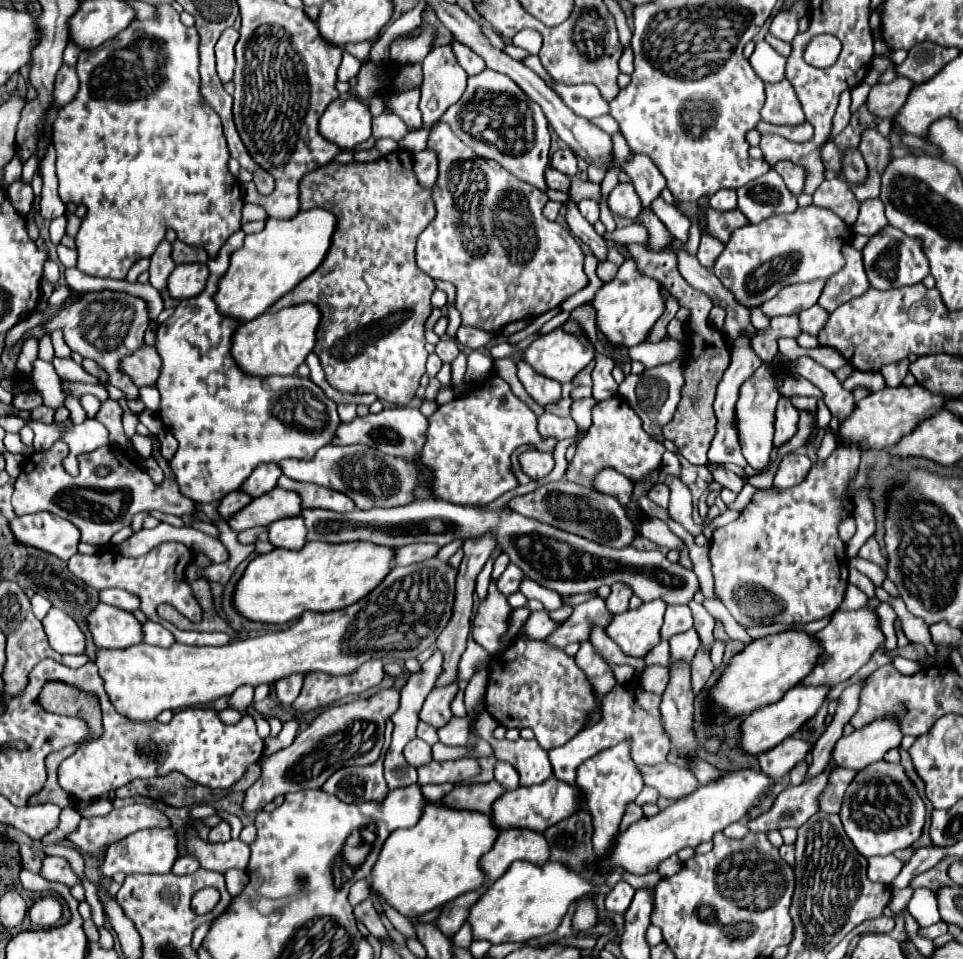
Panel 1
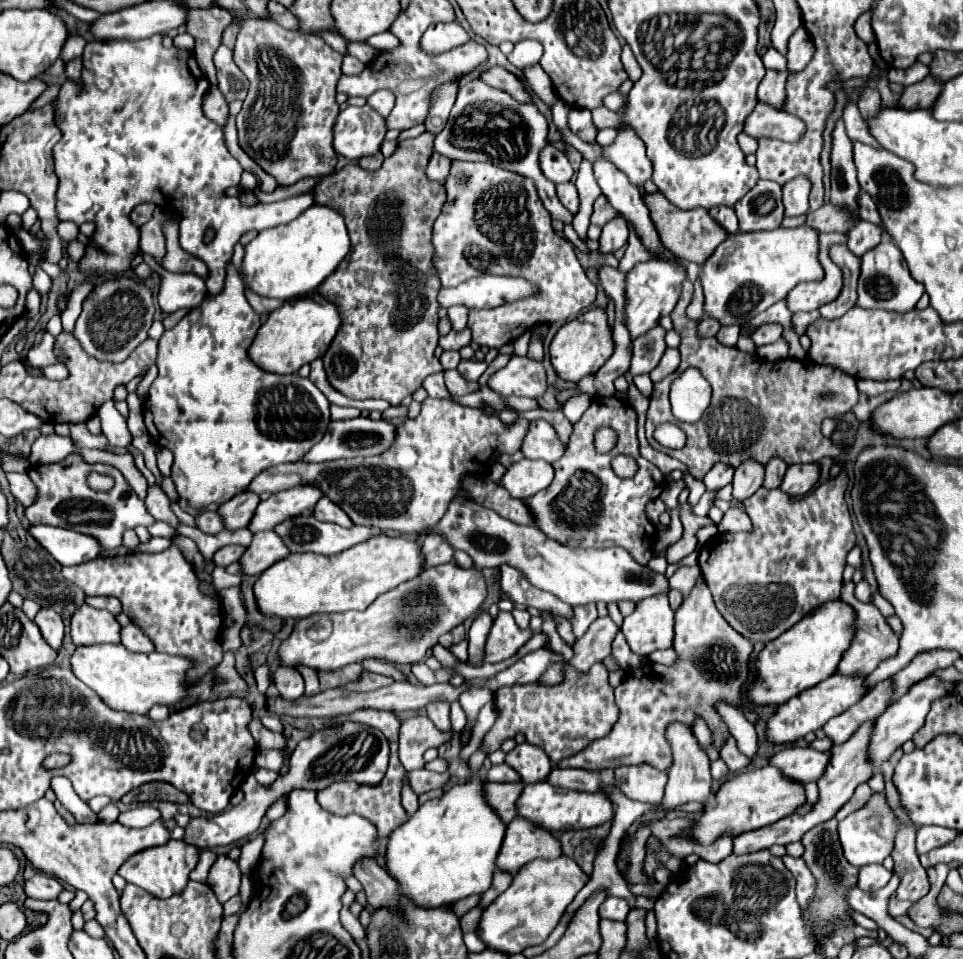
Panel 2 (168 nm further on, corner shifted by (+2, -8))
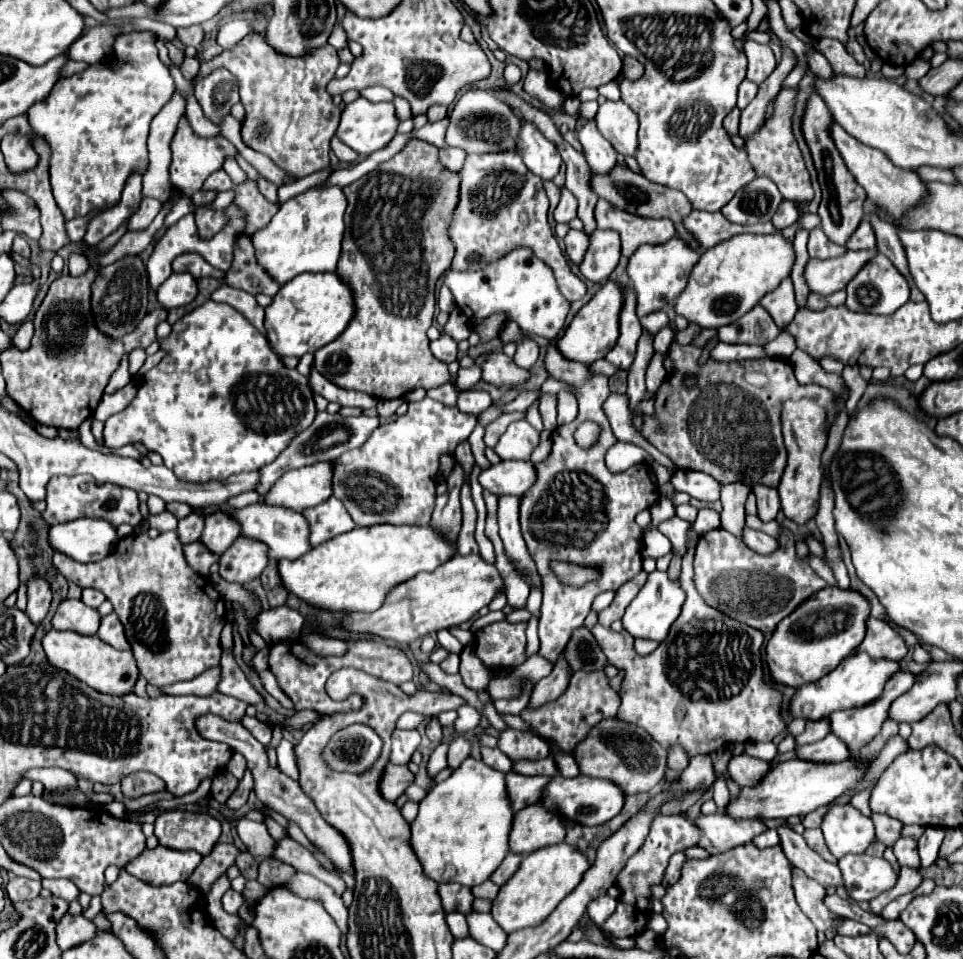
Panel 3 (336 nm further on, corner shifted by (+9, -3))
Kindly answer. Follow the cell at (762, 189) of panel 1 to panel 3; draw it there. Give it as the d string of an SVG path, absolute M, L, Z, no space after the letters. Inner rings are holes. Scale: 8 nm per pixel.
M759 176L741 188L741 192L737 192L737 196L733 196L733 200L721 212L735 224L759 224L769 222L781 202L783 196L773 180Z

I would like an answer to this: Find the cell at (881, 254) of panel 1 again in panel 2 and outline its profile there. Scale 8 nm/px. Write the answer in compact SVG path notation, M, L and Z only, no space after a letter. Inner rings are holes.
M884 239L878 247L862 255L862 271L858 279L858 307L864 309L888 309L888 311L910 311L916 307L918 299L924 295L924 285L920 285L910 273L900 249Z

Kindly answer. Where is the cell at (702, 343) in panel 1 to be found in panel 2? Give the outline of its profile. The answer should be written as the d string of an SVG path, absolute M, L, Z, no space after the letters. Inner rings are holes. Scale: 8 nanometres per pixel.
M686 279L682 285L680 301L670 315L674 321L674 329L682 337L682 363L672 375L662 379L660 383L654 383L654 391L650 395L650 409L646 415L646 439L650 441L650 445L688 465L688 471L694 479L702 479L716 461L738 467L748 457L754 457L764 465L768 463L768 457L774 455L788 461L788 465L816 463L822 457L838 457L842 447L834 445L828 437L822 437L820 423L822 419L842 415L856 405L856 379L836 367L814 365L812 369L808 369L802 361L790 357L776 363L754 359L748 353L722 345L714 337L700 337L700 319L694 321L686 315L686 307L692 303L692 295L692 281ZM688 367L700 369L704 379L712 385L712 403L706 409L704 417L692 425L678 421L672 415L668 401L672 381L678 379ZM662 423L674 423L686 433L686 445L682 449L662 447L654 439L654 431Z

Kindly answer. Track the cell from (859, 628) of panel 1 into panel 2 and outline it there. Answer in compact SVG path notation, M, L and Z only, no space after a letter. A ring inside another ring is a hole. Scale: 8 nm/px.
M848 581L842 587L842 597L844 603L848 603L854 611L856 611L856 619L854 619L854 637L852 637L852 645L848 647L848 651L844 651L844 657L840 659L840 665L836 669L836 673L844 673L848 677L856 675L856 673L864 673L870 675L880 661L896 655L898 651L898 637L894 635L894 631L888 627L884 615L872 605L872 603L862 603L856 601L854 597L854 583Z

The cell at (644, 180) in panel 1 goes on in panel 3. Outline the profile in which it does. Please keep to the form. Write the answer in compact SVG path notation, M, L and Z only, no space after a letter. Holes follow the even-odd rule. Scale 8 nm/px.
M603 102L597 112L597 126L619 154L635 154L639 120L637 114L625 102Z

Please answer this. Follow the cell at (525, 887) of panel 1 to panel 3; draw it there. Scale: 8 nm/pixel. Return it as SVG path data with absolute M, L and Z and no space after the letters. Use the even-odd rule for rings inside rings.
M555 844L539 848L537 852L529 854L521 868L501 886L497 898L493 900L493 918L495 922L509 934L513 930L529 928L541 924L555 908L557 904L577 888L583 874L589 870L589 860L585 854L577 852L571 844Z

